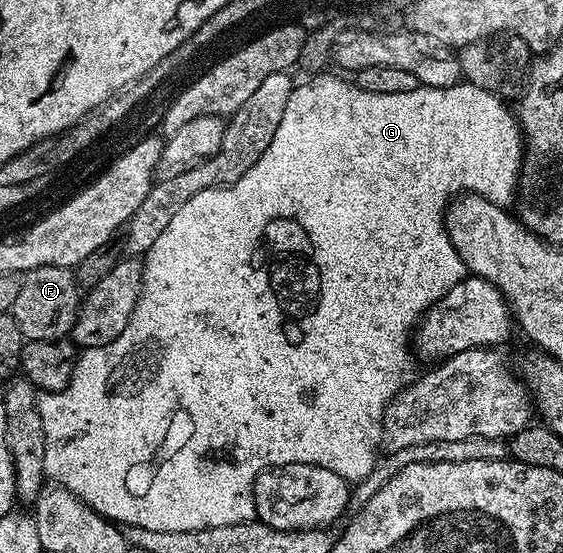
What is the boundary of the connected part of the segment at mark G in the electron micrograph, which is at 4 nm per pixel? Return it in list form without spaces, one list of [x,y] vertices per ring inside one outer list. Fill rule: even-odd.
[[[319,75],[314,79],[307,79],[304,85],[299,83],[294,86],[289,95],[288,106],[283,112],[281,123],[277,127],[277,131],[270,134],[269,140],[271,142],[264,147],[263,154],[255,162],[252,160],[242,170],[242,172],[244,171],[243,174],[240,172],[230,183],[220,184],[214,189],[197,191],[197,195],[193,195],[193,199],[189,199],[189,203],[185,203],[181,207],[181,211],[177,211],[177,215],[173,215],[173,219],[169,219],[169,227],[165,227],[165,231],[161,231],[161,235],[157,235],[153,247],[149,247],[149,251],[142,258],[143,279],[139,282],[139,298],[133,307],[133,313],[129,315],[129,323],[125,327],[125,331],[121,331],[121,335],[117,335],[117,339],[113,339],[113,343],[105,343],[105,347],[82,350],[72,364],[71,377],[66,385],[54,391],[43,391],[38,394],[41,423],[47,428],[48,438],[51,438],[47,442],[43,457],[87,457],[87,465],[91,465],[91,477],[99,477],[99,505],[103,505],[103,509],[107,509],[106,518],[115,521],[119,519],[122,522],[120,524],[143,526],[151,531],[201,531],[203,528],[254,522],[257,517],[255,512],[255,477],[264,469],[292,465],[293,463],[305,463],[306,465],[325,467],[329,471],[341,475],[344,481],[357,483],[366,477],[376,465],[377,456],[375,457],[375,449],[371,446],[371,424],[374,421],[376,424],[382,418],[384,409],[390,404],[392,398],[409,381],[407,372],[411,369],[412,353],[409,348],[409,338],[413,333],[413,324],[420,318],[421,314],[438,303],[444,295],[453,291],[453,287],[457,287],[457,283],[461,283],[469,273],[467,266],[464,265],[458,252],[454,249],[445,226],[443,208],[447,205],[447,196],[453,193],[459,181],[476,181],[479,184],[486,184],[489,179],[495,179],[499,176],[505,179],[504,184],[506,186],[514,186],[517,181],[517,173],[514,168],[510,168],[510,165],[518,166],[520,164],[523,145],[521,131],[517,126],[514,114],[503,109],[501,103],[503,101],[498,96],[479,86],[456,83],[448,85],[445,89],[420,87],[413,91],[385,94],[363,89],[358,83],[351,82],[350,85],[349,82],[342,81],[339,77],[327,76]],[[107,497],[115,497],[115,505],[111,505],[111,501],[107,501]]]

